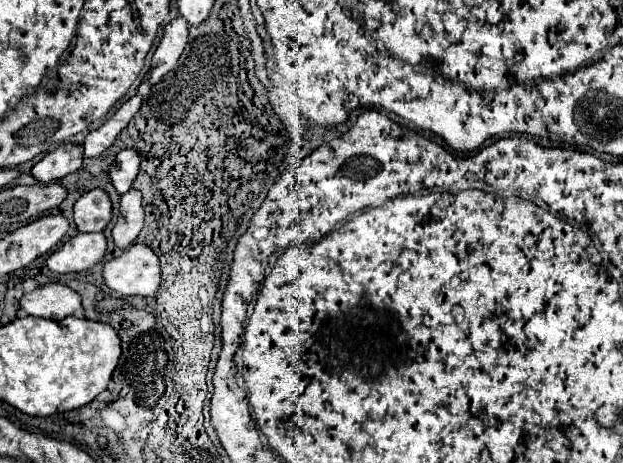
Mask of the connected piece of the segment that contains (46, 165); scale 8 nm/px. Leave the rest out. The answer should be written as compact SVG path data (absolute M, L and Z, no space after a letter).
M63 144L57 150L43 156L31 168L31 176L37 182L47 184L47 182L59 180L71 172L77 172L81 168L81 162L83 162L83 148L75 146L75 144Z

